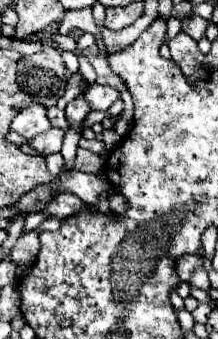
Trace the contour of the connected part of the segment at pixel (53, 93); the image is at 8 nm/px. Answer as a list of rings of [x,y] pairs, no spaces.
[[[47,45],[35,55],[21,57],[17,63],[17,85],[35,103],[55,105],[67,85],[67,69],[59,51]]]

